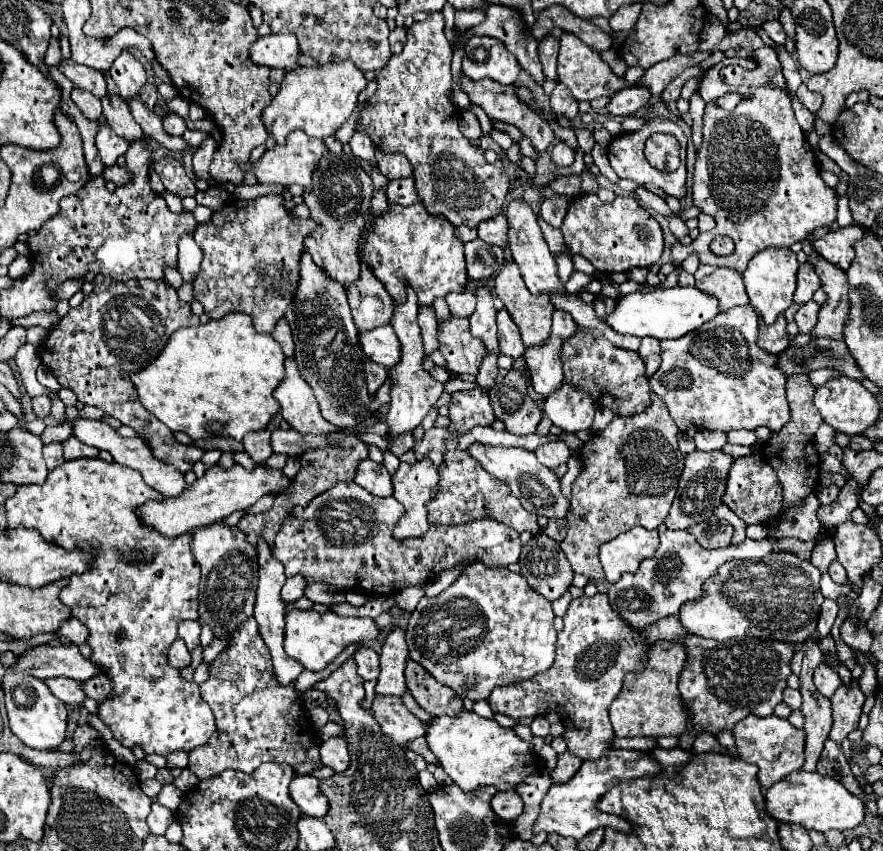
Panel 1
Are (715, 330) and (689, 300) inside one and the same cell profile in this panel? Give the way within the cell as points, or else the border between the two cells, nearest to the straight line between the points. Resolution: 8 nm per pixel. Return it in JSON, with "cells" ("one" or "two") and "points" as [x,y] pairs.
{"cells":"two","points":[[660,341],[681,338],[681,336],[685,336],[689,332],[694,332],[702,328],[703,324],[714,320],[715,316],[718,316],[720,312]]}

